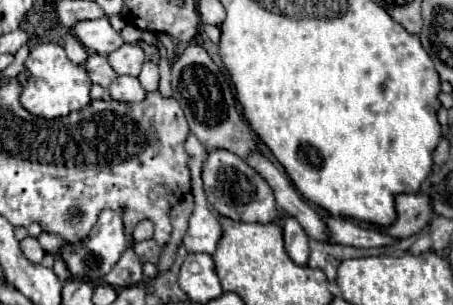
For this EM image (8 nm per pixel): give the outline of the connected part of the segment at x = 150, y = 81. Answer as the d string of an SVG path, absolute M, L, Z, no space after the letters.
M145 62L143 64L143 70L141 70L141 74L139 74L139 82L141 82L141 86L147 90L147 92L155 92L157 90L157 86L159 86L159 70L157 70L157 64L153 64L153 62Z

